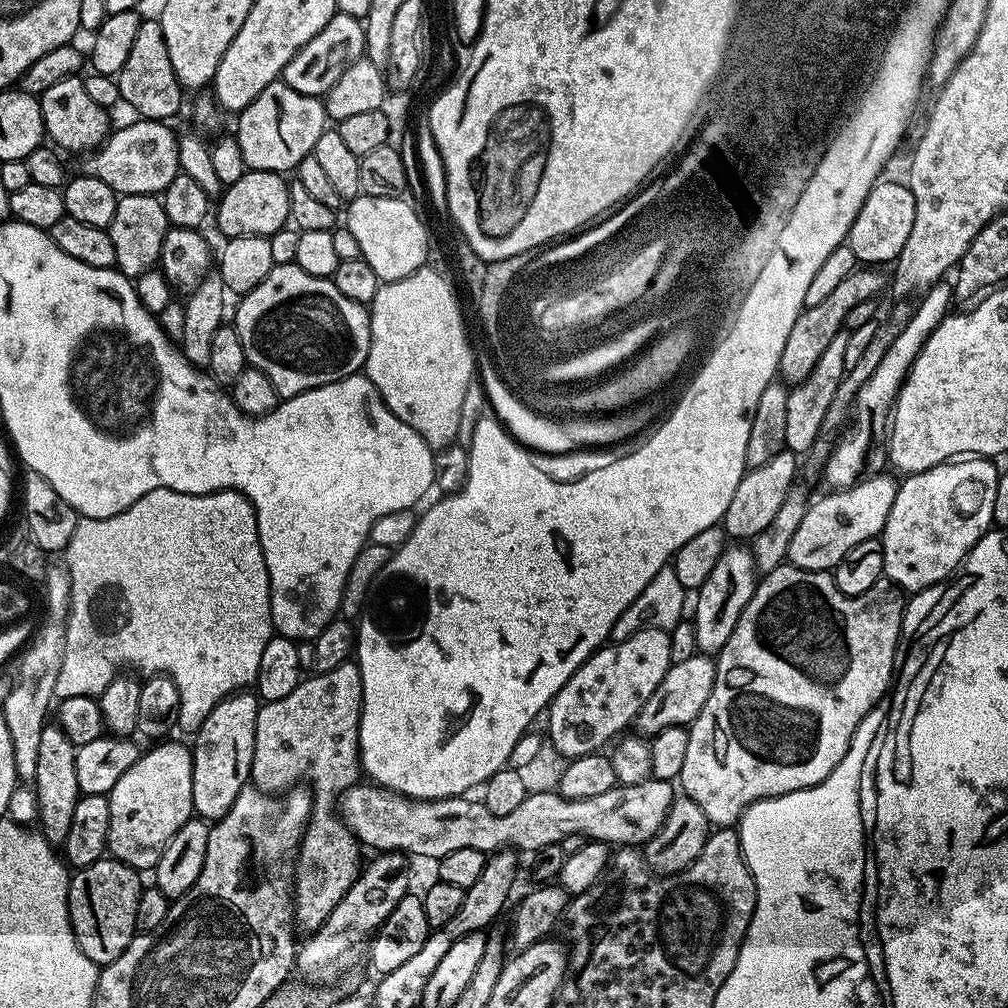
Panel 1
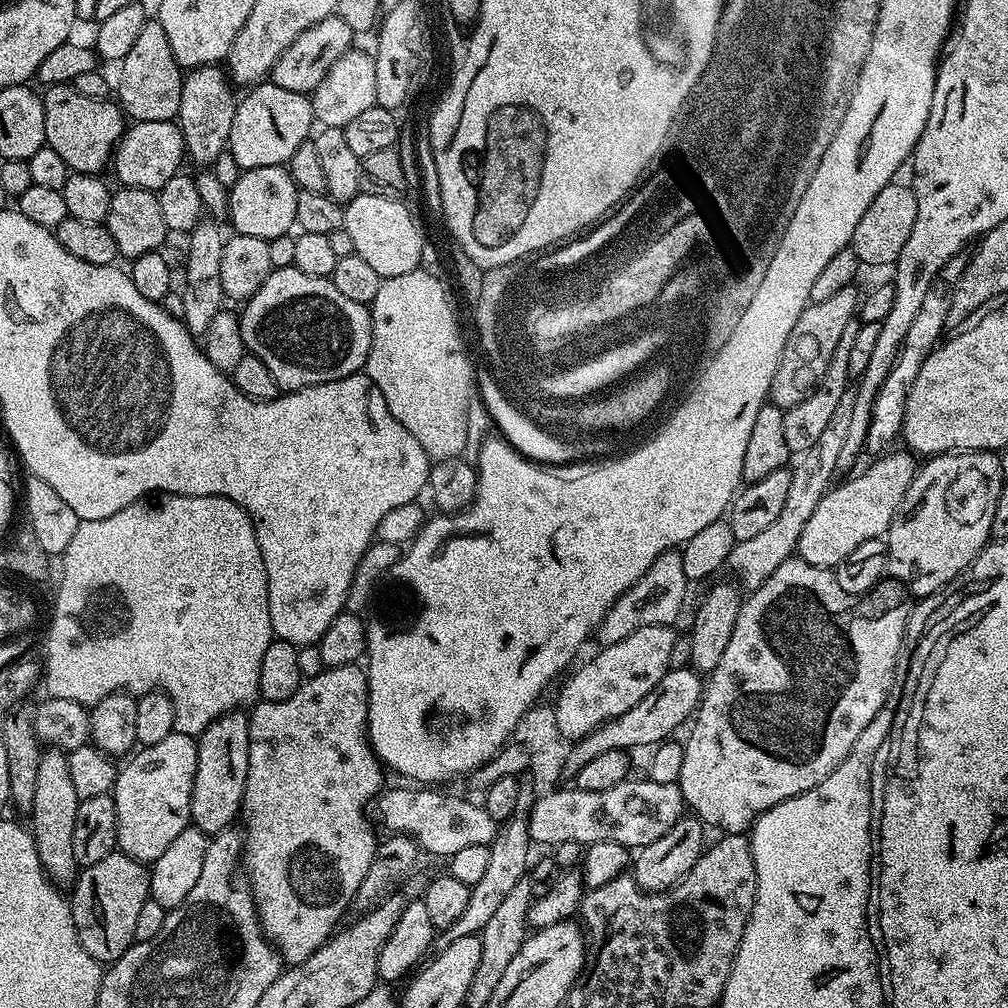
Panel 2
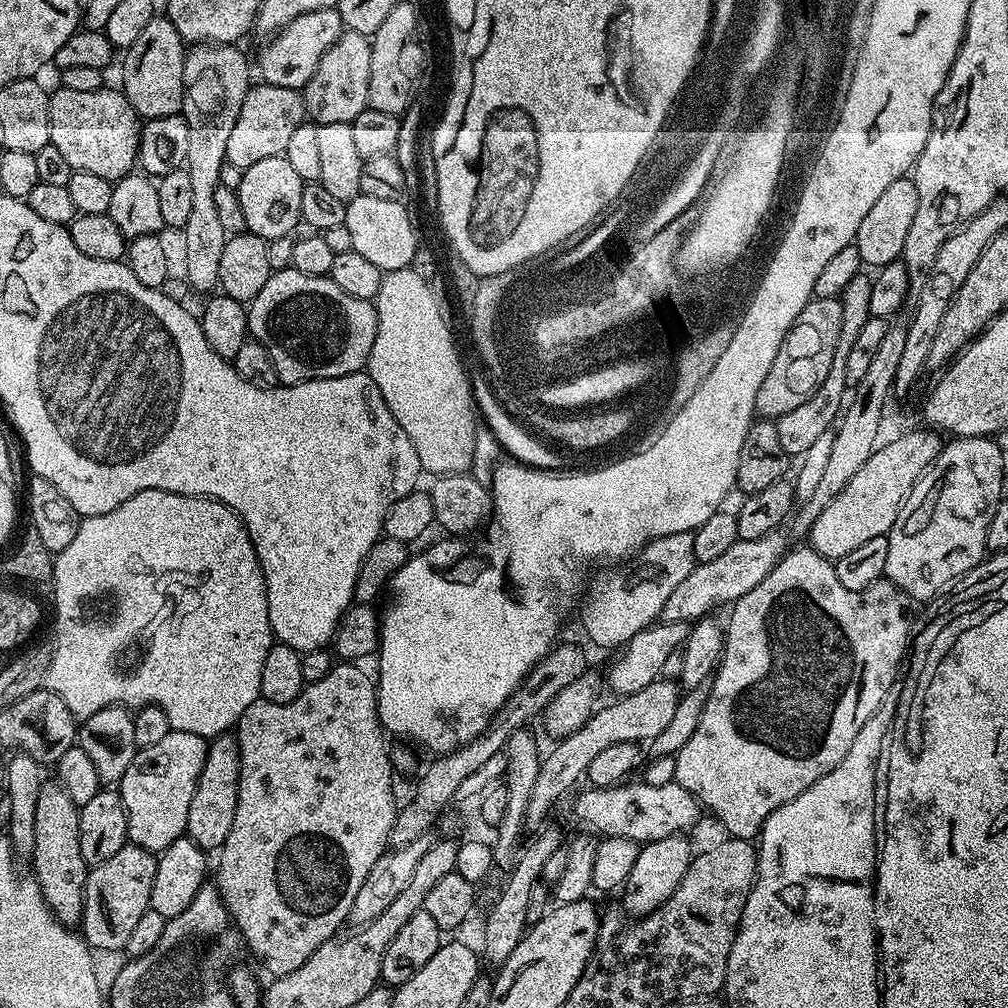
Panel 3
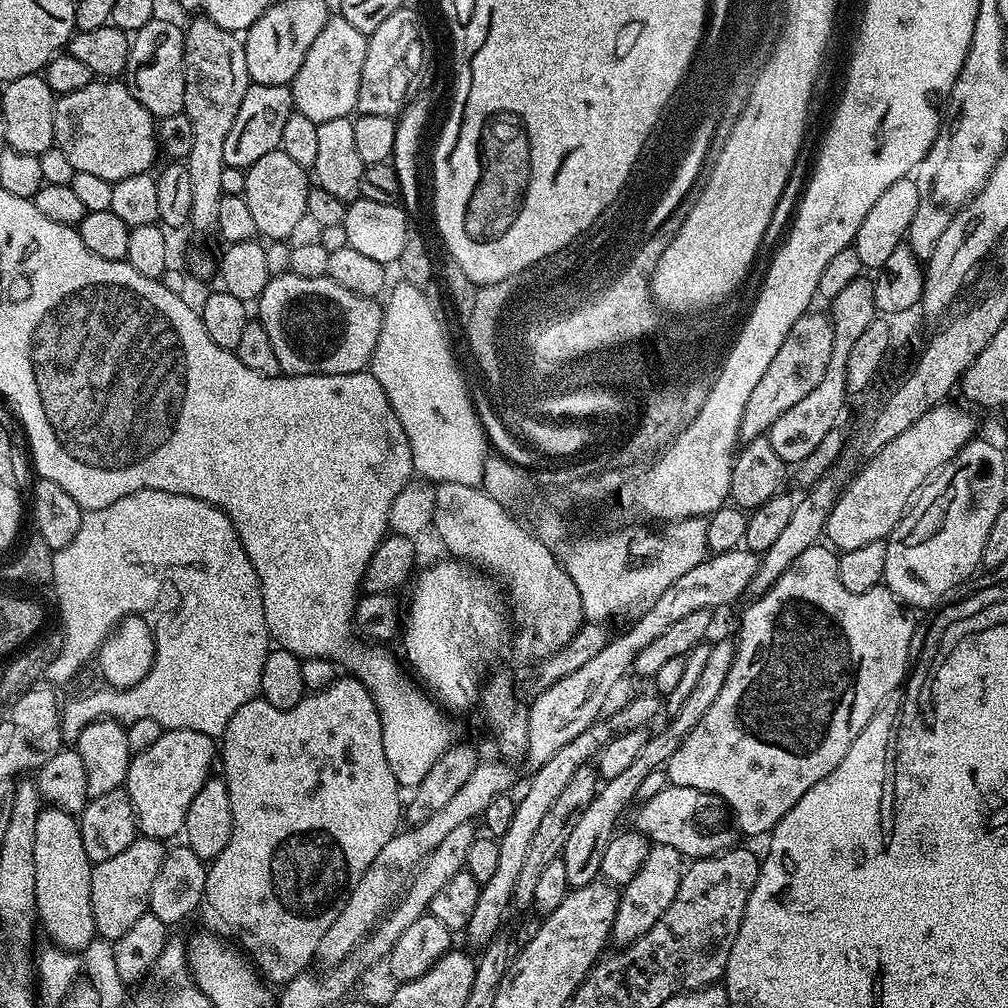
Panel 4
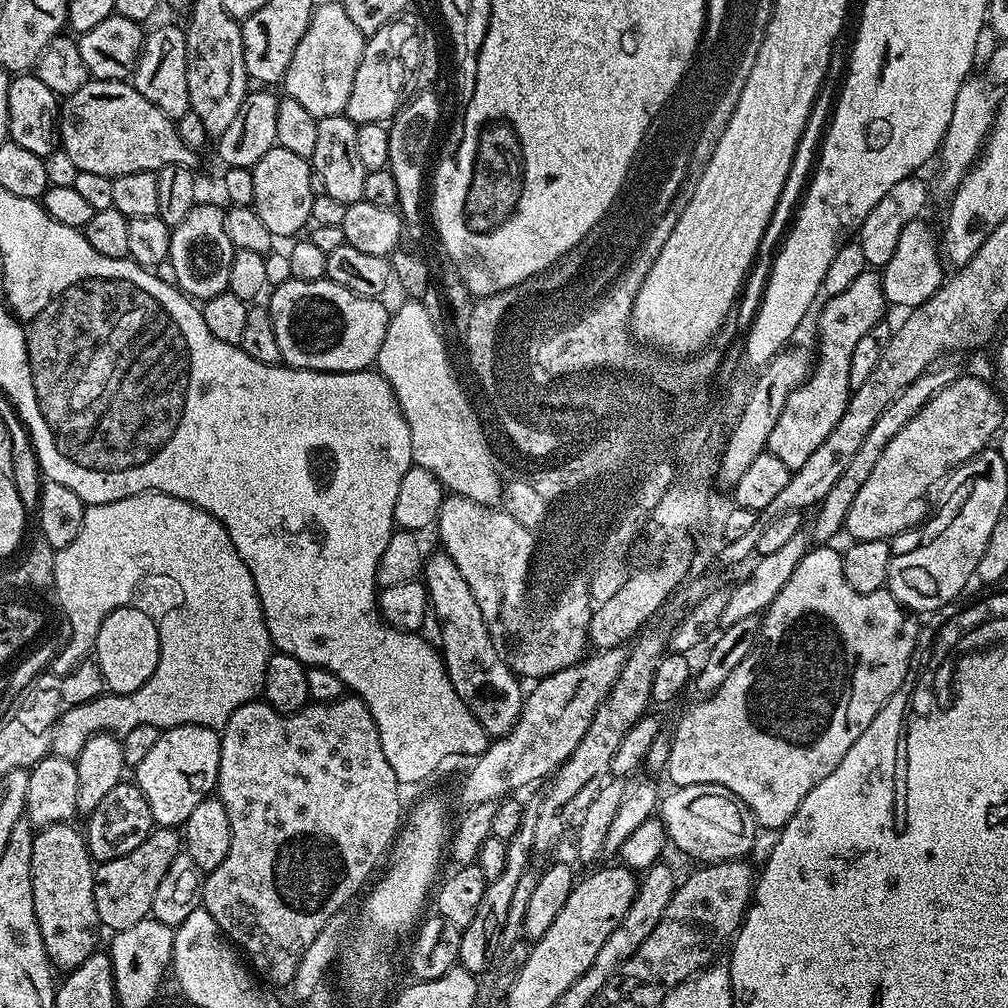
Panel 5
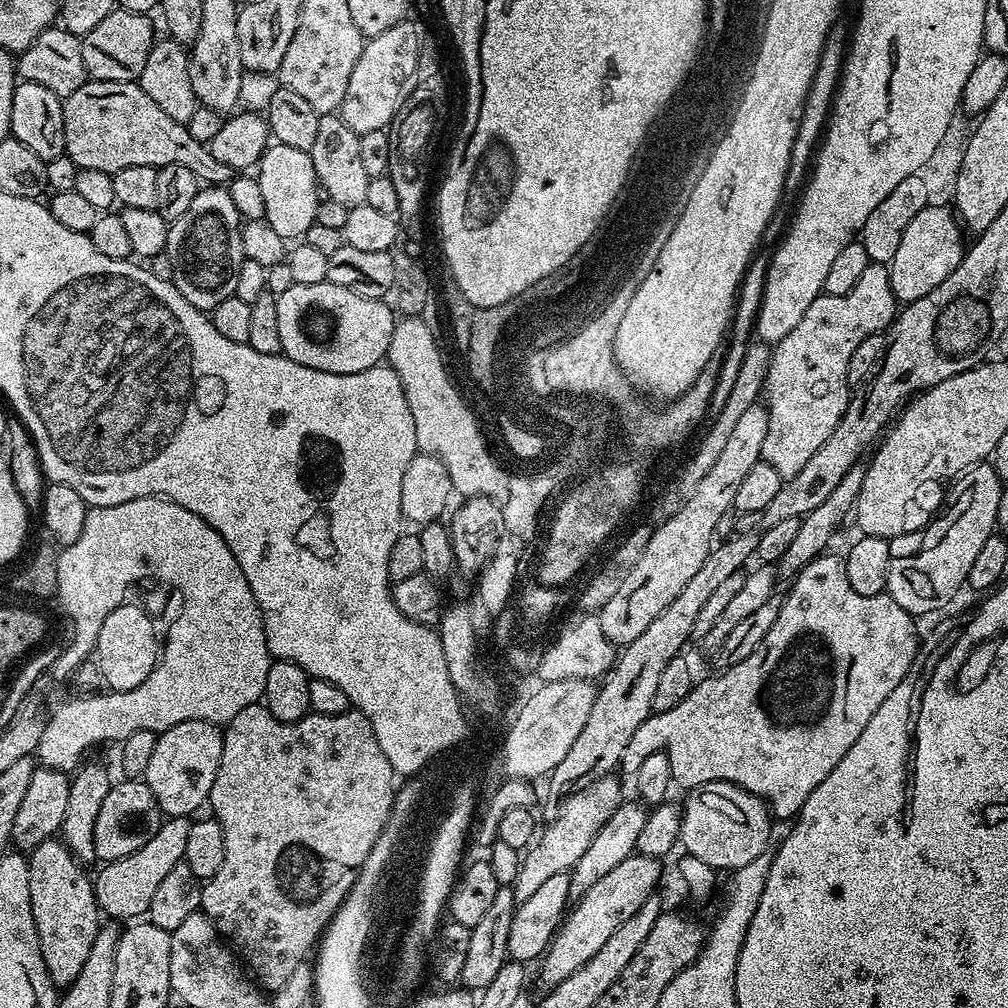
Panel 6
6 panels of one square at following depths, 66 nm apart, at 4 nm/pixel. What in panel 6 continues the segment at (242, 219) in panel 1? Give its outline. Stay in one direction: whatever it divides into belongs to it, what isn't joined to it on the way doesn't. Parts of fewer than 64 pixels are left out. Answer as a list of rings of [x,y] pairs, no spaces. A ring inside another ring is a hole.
[[[279,142],[269,143],[260,156],[260,162],[254,172],[258,186],[262,186],[262,206],[264,207],[264,219],[274,226],[274,230],[285,242],[299,241],[310,230],[310,226],[316,223],[318,206],[322,199],[322,189],[316,182],[314,174],[314,162],[311,152],[294,150],[294,146],[286,146]]]

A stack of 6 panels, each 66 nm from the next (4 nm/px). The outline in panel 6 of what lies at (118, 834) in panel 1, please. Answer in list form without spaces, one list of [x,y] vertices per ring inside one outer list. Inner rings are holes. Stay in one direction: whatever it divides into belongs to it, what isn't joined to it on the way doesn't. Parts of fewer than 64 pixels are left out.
[[[191,720],[178,722],[156,737],[156,745],[142,779],[154,790],[161,813],[165,817],[191,817],[207,805],[208,795],[218,774],[218,762],[222,762],[224,734],[221,725]]]

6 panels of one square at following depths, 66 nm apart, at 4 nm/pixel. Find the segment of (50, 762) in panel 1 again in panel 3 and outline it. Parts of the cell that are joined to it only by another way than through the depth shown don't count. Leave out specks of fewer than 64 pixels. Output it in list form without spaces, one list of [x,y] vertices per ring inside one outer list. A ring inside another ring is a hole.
[[[46,782],[38,794],[38,807],[34,809],[34,850],[30,857],[31,871],[36,885],[48,908],[64,924],[79,925],[84,905],[84,887],[89,864],[82,858],[78,846],[78,818],[80,809],[66,794],[59,782]]]

